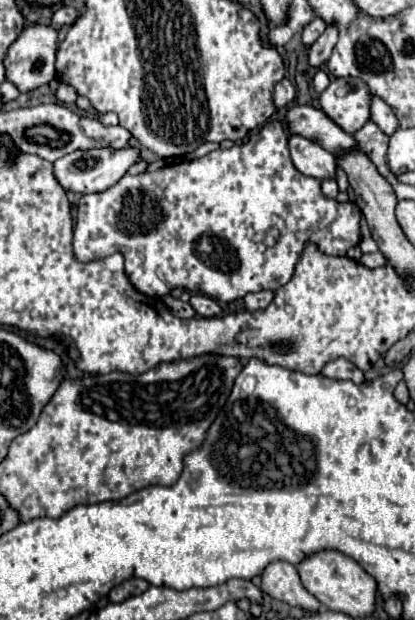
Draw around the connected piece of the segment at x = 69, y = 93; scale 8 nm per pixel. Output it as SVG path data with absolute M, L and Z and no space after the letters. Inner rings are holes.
M59 81L57 89L55 89L55 97L57 97L61 103L67 103L67 105L69 105L69 103L75 103L75 99L77 99L77 91L75 91L71 85Z

